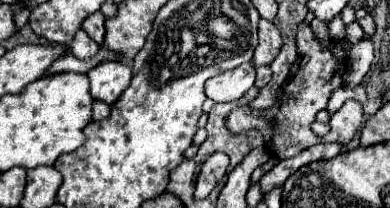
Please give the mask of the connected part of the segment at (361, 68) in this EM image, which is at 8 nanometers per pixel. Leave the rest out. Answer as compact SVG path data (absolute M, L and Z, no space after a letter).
M362 38L358 44L352 46L352 54L348 58L348 72L344 74L344 86L354 88L366 76L374 58L374 46L368 38Z

